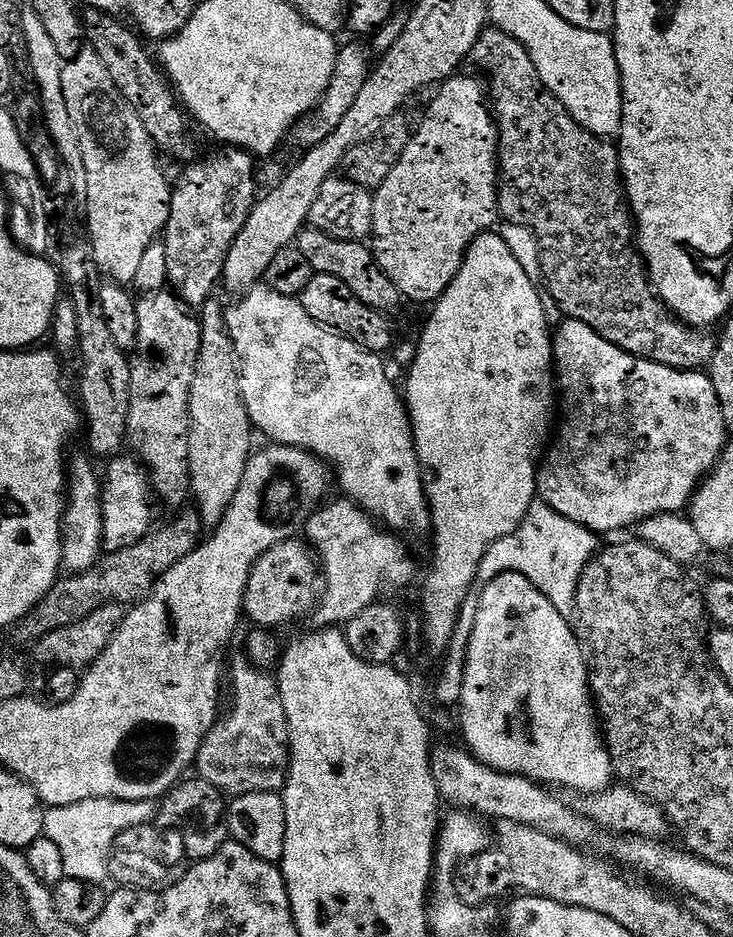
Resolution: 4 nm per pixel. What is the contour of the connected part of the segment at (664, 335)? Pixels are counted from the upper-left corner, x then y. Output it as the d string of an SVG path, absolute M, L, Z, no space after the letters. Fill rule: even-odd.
M549 95L550 106L540 106L540 136L534 138L498 138L498 195L500 197L500 216L508 219L510 223L517 224L520 228L529 228L536 235L536 244L540 247L540 272L548 283L548 292L552 300L565 313L567 319L586 322L586 326L600 335L606 342L610 342L615 348L629 357L637 356L640 360L648 360L649 365L662 368L675 368L677 370L700 370L712 359L712 353L716 351L717 337L704 336L703 331L691 330L680 323L664 307L660 298L656 295L646 273L646 268L638 259L638 248L634 243L634 221L624 194L624 185L620 174L620 154L617 145L605 142L599 137L588 133L572 115L562 106L557 96Z

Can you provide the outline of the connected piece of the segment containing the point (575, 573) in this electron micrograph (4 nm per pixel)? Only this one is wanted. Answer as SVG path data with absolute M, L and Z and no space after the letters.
M536 502L524 515L517 531L503 536L498 543L492 543L488 547L480 560L476 576L485 584L502 575L514 573L535 588L541 596L545 596L553 608L571 609L584 567L598 551L596 540L597 537L588 529L578 527L562 514L556 513L548 504Z

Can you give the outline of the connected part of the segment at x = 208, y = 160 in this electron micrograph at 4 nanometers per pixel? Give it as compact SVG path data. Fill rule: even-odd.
M231 146L225 147L220 151L224 152L216 152L213 154L213 156L208 156L205 158L205 160L200 160L197 162L197 164L190 165L189 168L181 174L180 181L175 181L172 190L172 201L170 202L168 224L162 233L162 244L164 240L164 272L166 275L168 275L169 282L172 283L172 286L170 286L171 291L175 293L175 295L179 297L179 299L183 301L185 305L203 305L205 301L211 297L208 295L215 290L216 284L218 288L224 274L224 259L226 258L226 254L230 250L230 246L234 242L234 238L238 238L238 234L242 234L242 226L246 226L246 218L249 214L251 214L252 208L258 199L258 191L256 192L256 168L254 165L252 165L252 163L254 163L253 157L241 149Z

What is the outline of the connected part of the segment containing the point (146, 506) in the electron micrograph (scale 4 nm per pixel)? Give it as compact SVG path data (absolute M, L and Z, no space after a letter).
M131 455L123 456L109 463L113 464L109 466L108 473L103 473L100 489L101 528L104 536L102 544L109 553L119 552L121 548L129 548L131 544L143 540L153 527L152 504L148 501L150 485L146 473Z

